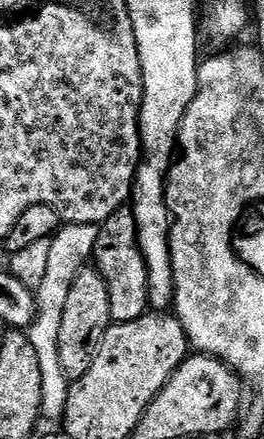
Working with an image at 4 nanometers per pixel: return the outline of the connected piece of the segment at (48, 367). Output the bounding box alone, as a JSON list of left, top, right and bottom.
[26,224,99,422]

